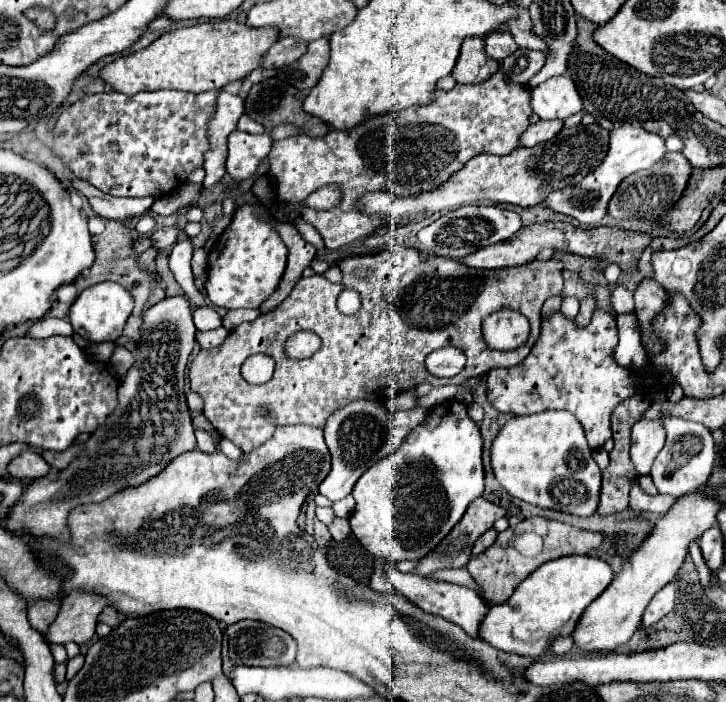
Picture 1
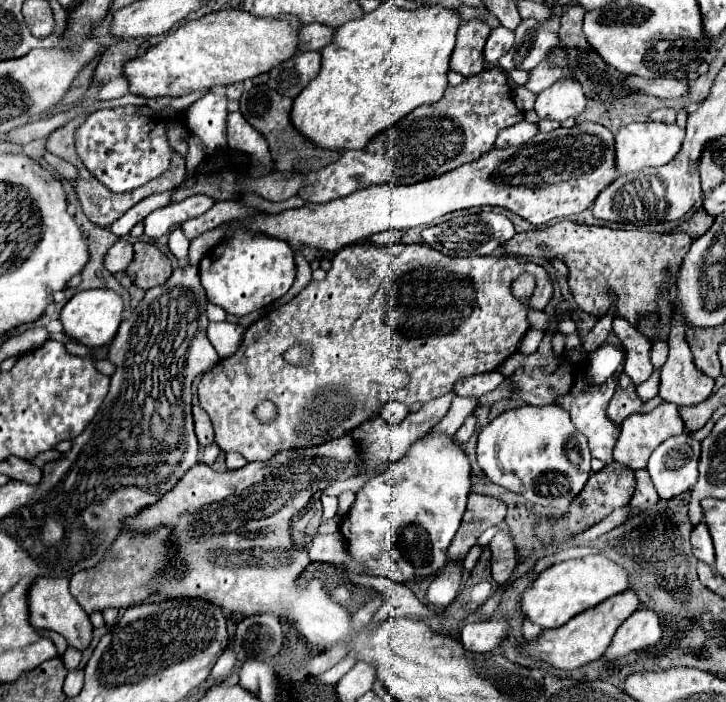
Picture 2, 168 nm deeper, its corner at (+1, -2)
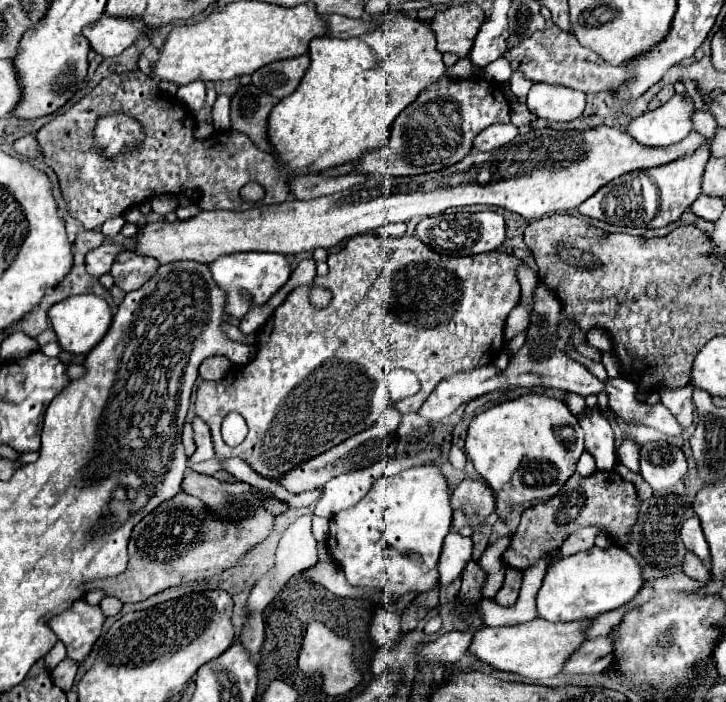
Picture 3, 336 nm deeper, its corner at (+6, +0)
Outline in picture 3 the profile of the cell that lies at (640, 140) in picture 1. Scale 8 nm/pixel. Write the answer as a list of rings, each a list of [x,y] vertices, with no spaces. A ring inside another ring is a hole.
[[[688,91],[674,93],[670,101],[654,111],[646,111],[628,125],[628,133],[642,145],[672,145],[682,141],[692,131],[692,115],[696,113],[694,99]]]

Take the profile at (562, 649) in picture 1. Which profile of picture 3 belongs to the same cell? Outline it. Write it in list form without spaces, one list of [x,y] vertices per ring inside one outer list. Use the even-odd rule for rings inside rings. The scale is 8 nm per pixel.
[[[506,569],[506,579],[504,579],[504,585],[502,589],[496,593],[496,603],[498,605],[504,605],[504,607],[510,607],[516,603],[518,599],[518,591],[520,591],[520,585],[522,585],[522,573],[516,571],[516,569]]]

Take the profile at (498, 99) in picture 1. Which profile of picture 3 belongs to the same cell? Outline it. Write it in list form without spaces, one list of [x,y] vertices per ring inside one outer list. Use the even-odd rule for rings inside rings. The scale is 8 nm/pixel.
[[[444,75],[440,81],[426,87],[418,99],[398,115],[390,129],[388,143],[382,149],[362,157],[356,165],[356,173],[406,177],[452,167],[470,153],[472,141],[482,129],[490,127],[492,123],[508,121],[510,105],[500,87],[484,79],[456,81]]]

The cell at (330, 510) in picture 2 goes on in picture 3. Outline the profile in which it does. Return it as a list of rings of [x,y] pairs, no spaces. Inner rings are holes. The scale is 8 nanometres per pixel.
[[[314,517],[314,521],[312,521],[312,533],[314,533],[316,541],[326,541],[326,535],[328,535],[328,519]]]

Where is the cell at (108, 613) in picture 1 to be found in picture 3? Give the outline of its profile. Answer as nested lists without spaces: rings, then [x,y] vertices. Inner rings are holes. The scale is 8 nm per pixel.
[[[104,597],[102,599],[102,603],[100,603],[100,607],[102,607],[102,611],[104,611],[104,615],[116,615],[120,609],[122,609],[122,601],[118,601],[116,597]]]

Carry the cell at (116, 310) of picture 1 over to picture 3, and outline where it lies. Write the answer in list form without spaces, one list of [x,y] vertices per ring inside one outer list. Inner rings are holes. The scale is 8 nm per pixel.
[[[82,295],[82,297],[68,297],[60,303],[56,303],[50,313],[50,323],[52,329],[56,333],[56,341],[58,345],[74,355],[86,355],[108,331],[110,323],[112,323],[112,313],[108,303],[98,297],[98,295]]]

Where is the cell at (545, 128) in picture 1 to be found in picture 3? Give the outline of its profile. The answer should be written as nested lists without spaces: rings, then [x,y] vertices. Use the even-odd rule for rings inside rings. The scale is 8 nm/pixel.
[[[506,123],[506,125],[490,125],[490,127],[482,129],[482,133],[478,133],[478,137],[474,139],[472,149],[474,151],[480,151],[480,153],[488,153],[488,151],[494,151],[494,149],[506,145],[516,135],[518,135],[518,129],[512,123]]]

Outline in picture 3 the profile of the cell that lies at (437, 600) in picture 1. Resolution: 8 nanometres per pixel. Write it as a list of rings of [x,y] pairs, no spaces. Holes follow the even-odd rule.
[[[450,531],[446,535],[444,549],[442,549],[440,563],[438,563],[440,585],[452,583],[462,573],[466,563],[472,559],[472,547],[474,547],[474,543],[470,537],[462,537],[454,531]]]

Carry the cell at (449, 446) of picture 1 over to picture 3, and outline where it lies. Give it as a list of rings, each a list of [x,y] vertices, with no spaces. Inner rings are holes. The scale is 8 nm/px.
[[[430,463],[406,469],[394,477],[378,477],[356,505],[332,517],[326,547],[332,551],[334,563],[344,571],[348,585],[368,591],[384,591],[392,599],[400,599],[406,593],[426,593],[438,583],[438,557],[450,523],[450,489],[440,469]]]

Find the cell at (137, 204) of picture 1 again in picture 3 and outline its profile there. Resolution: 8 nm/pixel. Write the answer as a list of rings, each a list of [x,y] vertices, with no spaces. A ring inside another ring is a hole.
[[[26,135],[26,137],[18,139],[12,147],[14,147],[14,149],[16,149],[16,153],[20,153],[20,155],[34,157],[34,159],[42,159],[42,151],[40,151],[40,147],[38,147],[38,143],[36,143],[34,135]]]

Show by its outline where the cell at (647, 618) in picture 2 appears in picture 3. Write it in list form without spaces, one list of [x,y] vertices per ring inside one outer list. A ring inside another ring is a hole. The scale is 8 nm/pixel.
[[[598,637],[584,641],[566,661],[562,673],[602,673],[612,665],[612,641],[610,637]]]

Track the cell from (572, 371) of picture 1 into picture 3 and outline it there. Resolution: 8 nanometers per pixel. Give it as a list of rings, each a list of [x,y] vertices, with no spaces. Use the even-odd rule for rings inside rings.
[[[588,409],[580,419],[580,427],[584,429],[584,447],[596,459],[598,469],[612,471],[616,465],[616,447],[610,421],[600,409]]]

